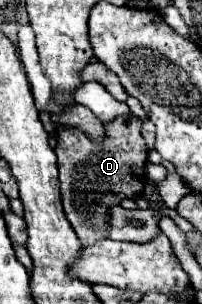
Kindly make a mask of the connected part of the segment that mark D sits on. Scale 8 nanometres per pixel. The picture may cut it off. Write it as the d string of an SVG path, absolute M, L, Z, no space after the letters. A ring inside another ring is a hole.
M116 117L110 125L106 125L104 143L92 143L82 131L66 127L56 133L58 145L58 169L60 169L60 193L64 213L74 227L82 245L96 243L104 239L102 231L106 231L106 207L120 203L120 199L136 199L142 195L146 173L146 143L140 135L142 121L136 117ZM104 193L112 193L114 197L102 197Z

